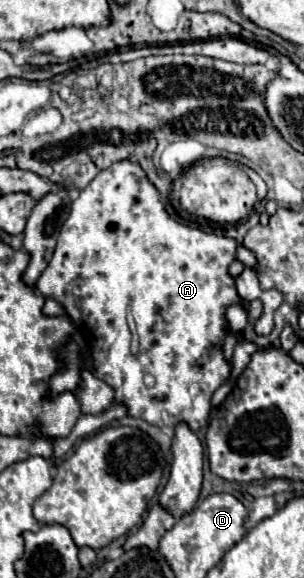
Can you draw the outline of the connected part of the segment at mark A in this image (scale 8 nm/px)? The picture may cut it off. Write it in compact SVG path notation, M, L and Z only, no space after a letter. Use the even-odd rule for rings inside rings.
M119 160L113 162L109 168L105 168L105 172L99 172L77 196L77 200L73 202L71 214L65 220L63 228L61 228L61 236L57 240L57 248L53 252L51 262L47 264L45 272L41 272L39 280L37 280L37 290L47 296L53 298L55 302L59 302L63 306L63 310L67 312L67 316L73 320L75 328L85 336L85 340L91 346L91 354L93 354L93 374L107 382L113 390L115 390L115 404L123 404L127 406L127 414L133 418L141 418L153 426L163 426L165 422L169 426L175 426L179 422L187 422L189 428L193 432L201 430L207 426L209 420L209 410L211 410L211 396L213 392L229 378L231 374L231 364L225 360L223 356L223 344L225 344L225 336L229 332L227 328L227 318L225 318L225 310L231 304L243 304L243 308L247 308L249 304L245 304L235 288L235 278L229 276L229 264L235 260L235 250L237 250L237 240L229 238L229 236L217 236L217 234L207 234L199 228L191 228L183 222L177 222L175 218L171 218L171 214L167 212L165 204L161 202L159 190L153 186L153 182L147 178L147 174L143 172L143 168L137 162L131 160ZM145 374L153 376L153 386L149 388L145 384Z

